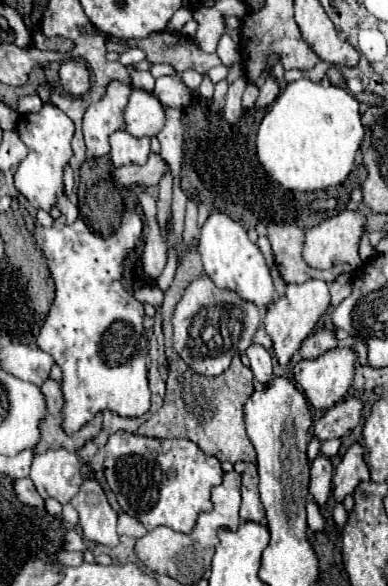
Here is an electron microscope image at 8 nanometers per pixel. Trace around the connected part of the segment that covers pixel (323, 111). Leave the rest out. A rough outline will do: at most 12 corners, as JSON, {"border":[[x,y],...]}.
{"border":[[288,83],[256,155],[284,189],[350,175],[358,101],[338,85]]}

